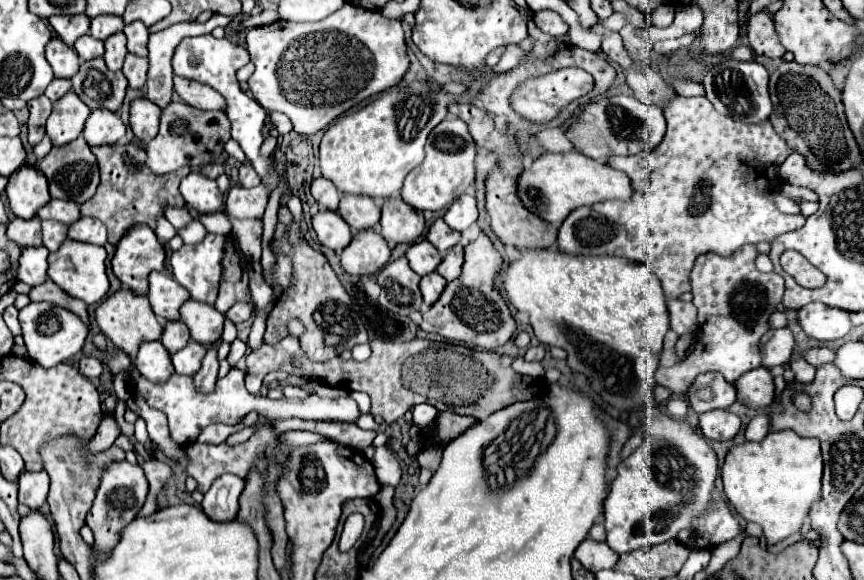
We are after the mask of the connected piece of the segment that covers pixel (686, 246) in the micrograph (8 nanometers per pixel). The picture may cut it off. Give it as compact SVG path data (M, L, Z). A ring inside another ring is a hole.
M676 96L666 108L664 108L664 118L666 118L666 124L668 124L668 130L666 130L666 136L664 140L660 142L658 148L654 148L652 152L644 152L644 154L636 154L636 156L612 156L608 158L608 164L616 170L622 170L628 174L628 178L632 180L632 186L634 186L634 196L630 202L616 202L616 200L610 200L610 202L600 202L600 204L594 204L594 206L582 206L578 210L574 210L566 220L564 224L560 226L560 234L558 234L558 250L564 252L564 254L572 254L572 256L602 256L602 254L608 254L608 256L624 256L628 260L636 260L636 262L642 262L646 264L654 274L656 278L662 282L662 288L664 288L664 294L666 298L680 298L680 294L684 292L690 292L690 270L694 266L694 260L700 256L700 254L706 254L706 252L716 252L716 254L722 254L722 256L732 256L736 250L740 250L744 244L758 244L758 242L770 242L774 236L780 236L784 232L790 232L790 230L798 230L804 226L806 218L804 216L790 216L790 214L784 214L776 208L776 204L766 196L766 190L770 190L772 186L778 184L778 166L782 164L782 160L786 160L794 150L788 148L788 144L784 144L782 138L776 136L772 124L766 120L762 124L742 124L742 122L736 122L732 120L730 116L722 116L720 112L716 112L716 108L706 100L706 98L686 98L686 96ZM746 166L754 166L756 174L752 180L748 180L748 172L746 172Z

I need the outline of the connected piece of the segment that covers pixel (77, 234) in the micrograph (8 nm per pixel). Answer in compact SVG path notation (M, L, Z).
M82 216L80 220L76 220L70 226L68 238L76 240L76 242L90 242L90 244L104 246L106 244L106 226L100 220Z

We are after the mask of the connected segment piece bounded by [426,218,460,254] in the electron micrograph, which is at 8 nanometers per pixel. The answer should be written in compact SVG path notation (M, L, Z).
M438 218L430 226L430 230L426 234L426 240L432 242L444 254L444 252L448 252L452 246L456 246L460 242L460 234L454 232L454 230L450 230L450 226L442 218Z

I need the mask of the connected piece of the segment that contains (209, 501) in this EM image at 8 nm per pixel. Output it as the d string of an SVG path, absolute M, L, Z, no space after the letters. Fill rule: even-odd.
M222 474L214 480L210 490L204 494L202 508L214 522L234 520L238 514L238 496L244 490L244 480L234 474Z

